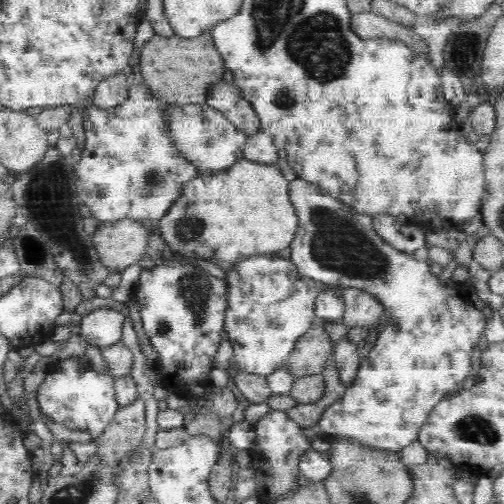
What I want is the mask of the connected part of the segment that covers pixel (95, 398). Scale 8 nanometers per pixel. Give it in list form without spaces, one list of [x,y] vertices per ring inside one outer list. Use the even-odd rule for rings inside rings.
[[[86,355],[65,358],[60,370],[46,374],[36,394],[43,413],[66,428],[90,433],[92,440],[102,434],[119,409],[115,378],[108,372],[94,371]]]

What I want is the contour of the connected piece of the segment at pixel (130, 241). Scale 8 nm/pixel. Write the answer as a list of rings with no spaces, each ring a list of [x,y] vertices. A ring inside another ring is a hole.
[[[126,220],[99,226],[91,240],[100,262],[112,272],[122,273],[146,256],[150,235],[141,222]]]

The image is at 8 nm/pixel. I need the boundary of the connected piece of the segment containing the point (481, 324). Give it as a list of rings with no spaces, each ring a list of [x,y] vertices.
[[[296,178],[293,181],[290,181],[289,190],[289,199],[295,208],[295,213],[298,217],[298,226],[294,238],[292,238],[292,242],[290,242],[288,247],[290,247],[290,252],[292,253],[290,260],[292,261],[292,264],[296,265],[298,272],[325,285],[358,288],[358,290],[370,295],[370,297],[376,299],[376,301],[382,305],[380,322],[374,327],[376,332],[378,332],[374,346],[372,346],[368,356],[360,361],[356,372],[356,378],[345,390],[344,396],[342,396],[338,402],[334,402],[328,406],[323,412],[317,428],[319,432],[326,434],[326,438],[333,442],[343,442],[344,445],[352,445],[352,447],[358,447],[365,451],[374,450],[384,451],[388,454],[398,454],[398,452],[402,452],[406,446],[412,444],[412,440],[417,438],[420,429],[422,428],[422,424],[424,424],[424,420],[426,420],[426,417],[430,414],[432,408],[446,398],[448,392],[454,393],[455,391],[462,389],[464,380],[476,371],[479,352],[474,352],[474,350],[476,350],[480,338],[484,336],[488,323],[498,311],[494,311],[490,302],[486,302],[486,300],[482,300],[482,298],[478,296],[478,292],[472,281],[468,284],[464,284],[453,280],[440,280],[438,275],[432,274],[430,271],[430,264],[426,263],[426,261],[416,260],[416,258],[412,258],[412,255],[393,248],[390,243],[387,243],[380,235],[376,234],[376,231],[373,229],[373,217],[355,213],[350,207],[340,202],[340,200],[322,193],[316,186],[302,179]]]

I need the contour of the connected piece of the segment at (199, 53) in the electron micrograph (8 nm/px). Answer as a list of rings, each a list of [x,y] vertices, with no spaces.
[[[209,32],[196,40],[184,40],[178,36],[161,38],[155,35],[142,48],[140,59],[137,70],[140,70],[143,80],[155,90],[160,100],[171,106],[206,104],[211,88],[224,82],[227,69]]]

